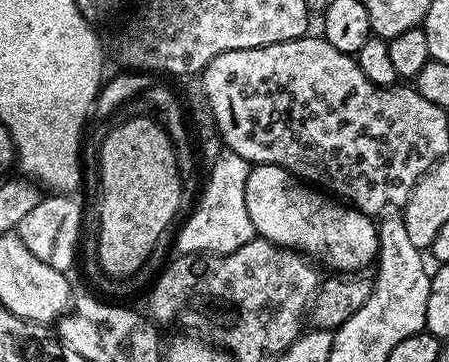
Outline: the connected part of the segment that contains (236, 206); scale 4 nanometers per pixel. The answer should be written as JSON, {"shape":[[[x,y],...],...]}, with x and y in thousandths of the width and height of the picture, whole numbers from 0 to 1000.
{"shape":[[[512,420],[497,428],[470,459],[461,517],[434,569],[434,583],[416,602],[416,616],[390,657],[399,702],[517,702],[572,652],[563,608],[546,575],[546,497],[555,497],[561,450]]]}

